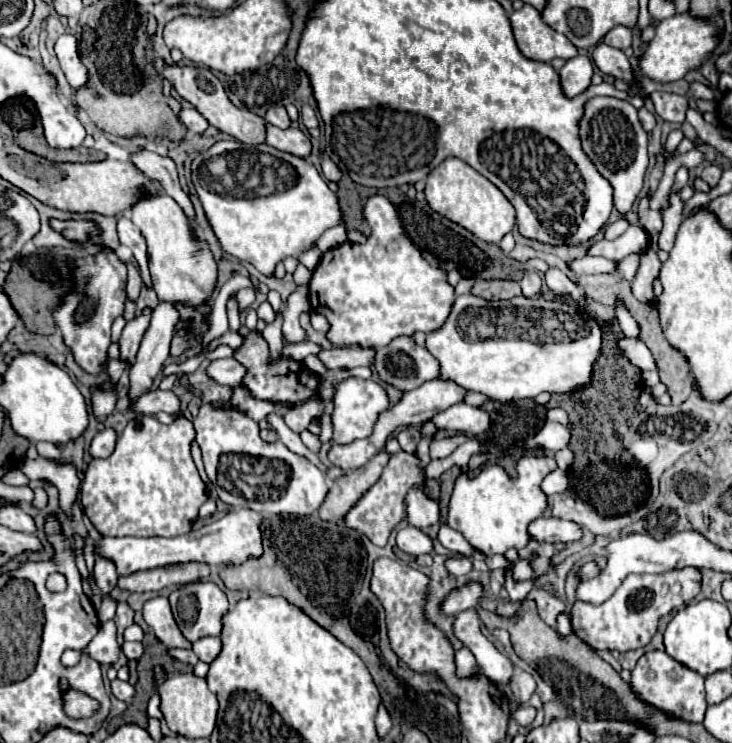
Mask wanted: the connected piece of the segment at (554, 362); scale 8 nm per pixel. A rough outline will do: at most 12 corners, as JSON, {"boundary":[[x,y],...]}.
{"boundary":[[457,296],[427,334],[441,378],[500,404],[587,388],[591,314]]}

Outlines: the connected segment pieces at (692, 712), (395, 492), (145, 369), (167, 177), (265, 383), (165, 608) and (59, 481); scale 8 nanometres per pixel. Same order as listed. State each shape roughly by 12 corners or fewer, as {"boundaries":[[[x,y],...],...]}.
{"boundaries":[[[653,650],[631,670],[641,702],[703,722],[703,676]],[[415,454],[391,456],[345,526],[385,546],[405,520],[405,494],[423,488]],[[161,302],[129,372],[131,400],[151,388],[169,356],[179,314]],[[147,148],[129,154],[131,162],[151,180],[159,182],[189,216],[195,210],[177,180],[171,158]],[[239,328],[233,358],[253,398],[301,406],[321,380],[293,358],[271,360],[263,334]],[[151,598],[143,618],[167,648],[191,648],[169,600]],[[23,460],[29,480],[49,480],[59,508],[73,520],[81,478],[71,462]]]}

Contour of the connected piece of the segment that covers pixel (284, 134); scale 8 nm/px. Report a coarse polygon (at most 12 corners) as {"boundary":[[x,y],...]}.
{"boundary":[[267,124],[265,142],[281,152],[307,158],[311,140],[299,128]]}

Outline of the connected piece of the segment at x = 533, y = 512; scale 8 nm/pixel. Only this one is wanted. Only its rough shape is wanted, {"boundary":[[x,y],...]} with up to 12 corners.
{"boundary":[[555,458],[461,472],[447,524],[485,556],[525,548]]}

